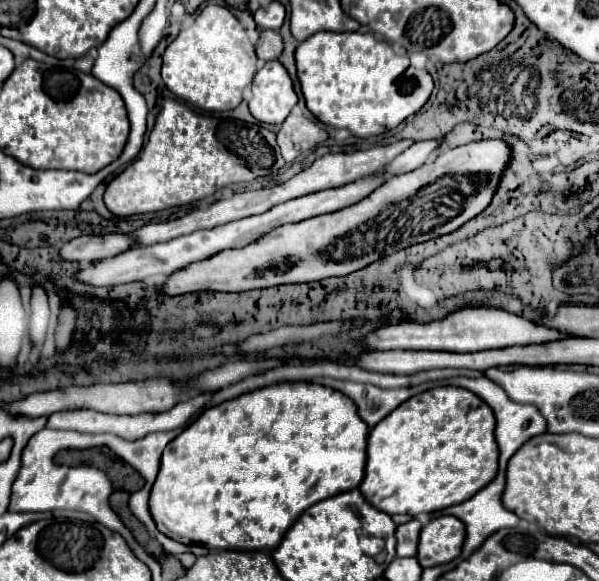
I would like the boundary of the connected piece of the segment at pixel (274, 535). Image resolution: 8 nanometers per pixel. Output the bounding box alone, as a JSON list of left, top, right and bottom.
[150,383,368,551]

